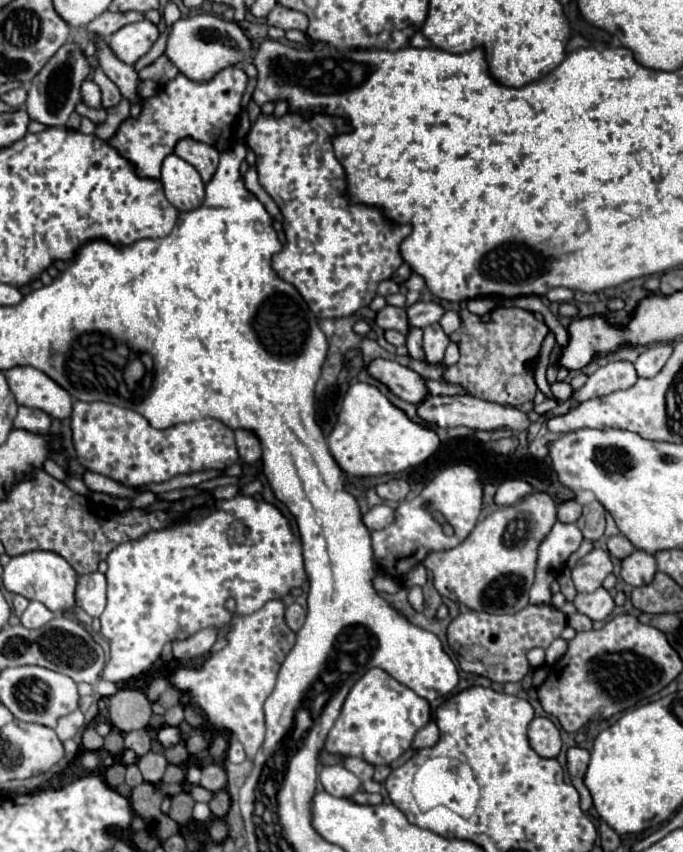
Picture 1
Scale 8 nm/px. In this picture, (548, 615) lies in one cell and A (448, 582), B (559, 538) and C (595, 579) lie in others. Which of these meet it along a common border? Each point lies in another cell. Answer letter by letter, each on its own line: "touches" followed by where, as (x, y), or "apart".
A: touches (498, 614)
B: touches (540, 603)
C: apart

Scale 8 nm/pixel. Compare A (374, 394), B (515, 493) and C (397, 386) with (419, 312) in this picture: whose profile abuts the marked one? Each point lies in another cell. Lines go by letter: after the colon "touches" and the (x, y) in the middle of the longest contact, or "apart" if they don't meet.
A: apart
B: apart
C: apart

